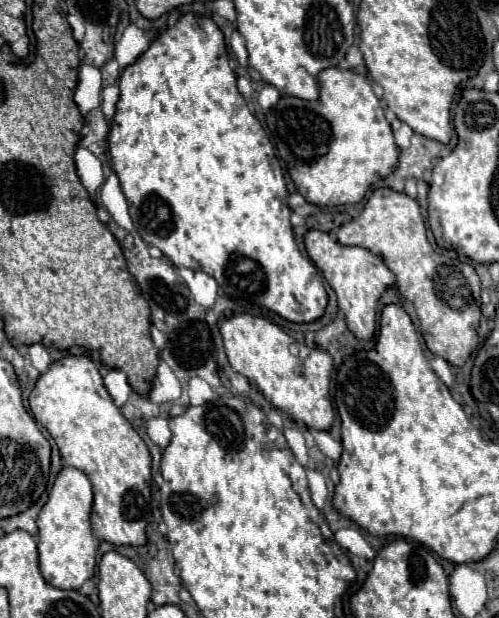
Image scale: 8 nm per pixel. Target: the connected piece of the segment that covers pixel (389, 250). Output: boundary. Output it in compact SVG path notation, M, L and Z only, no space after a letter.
M390 188L374 190L362 214L340 226L336 238L344 246L362 246L382 258L394 272L404 302L412 302L419 320L414 323L424 336L428 350L442 356L448 364L462 368L478 348L480 322L480 278L468 264L452 262L438 256L426 238L426 226L420 206L414 198Z

